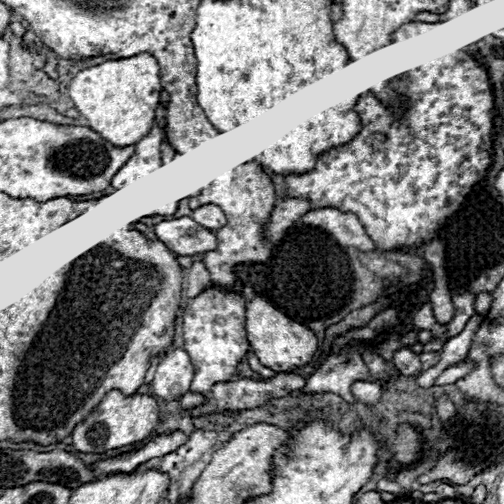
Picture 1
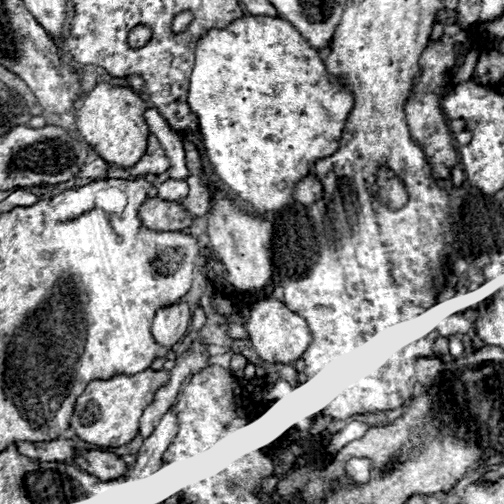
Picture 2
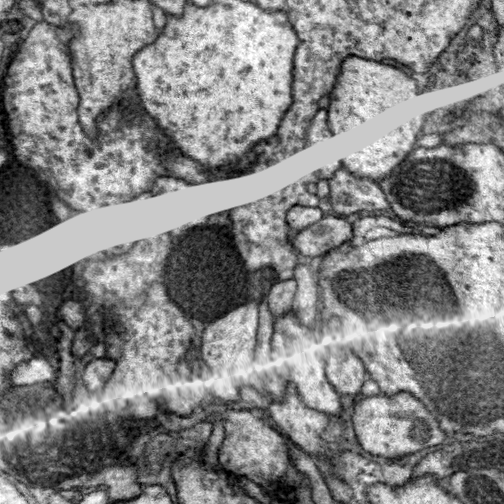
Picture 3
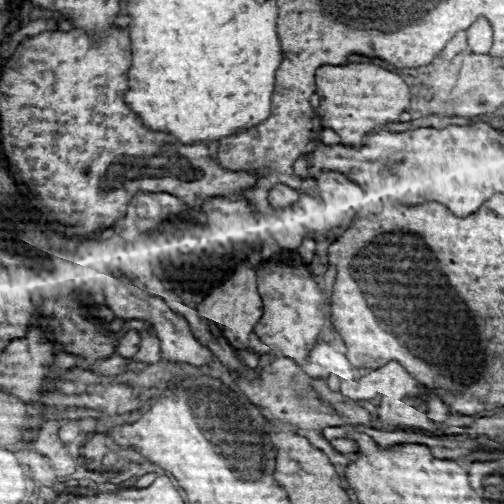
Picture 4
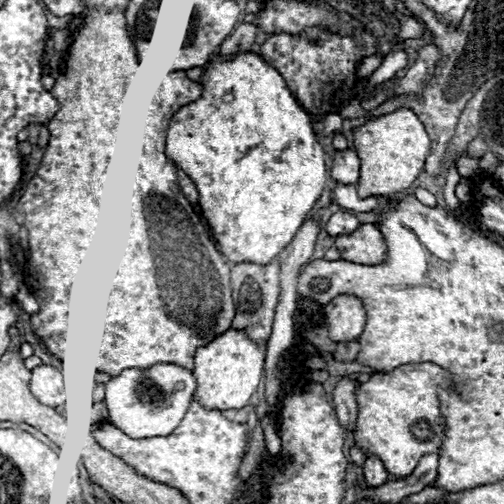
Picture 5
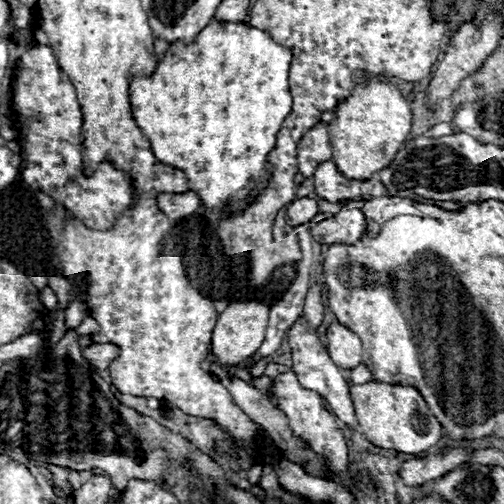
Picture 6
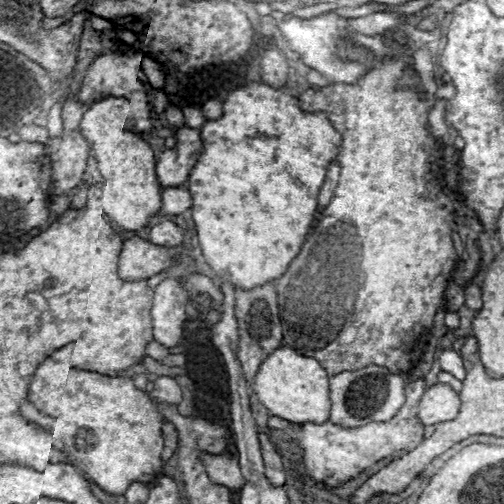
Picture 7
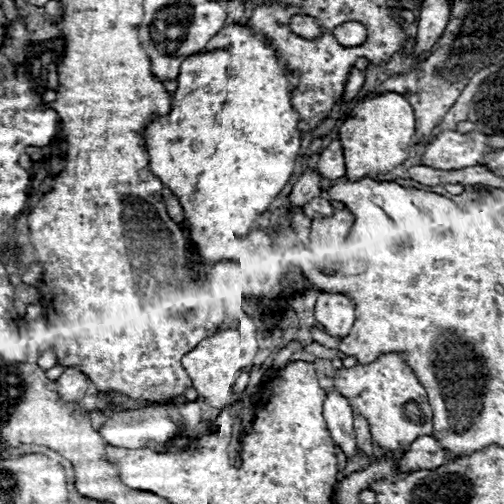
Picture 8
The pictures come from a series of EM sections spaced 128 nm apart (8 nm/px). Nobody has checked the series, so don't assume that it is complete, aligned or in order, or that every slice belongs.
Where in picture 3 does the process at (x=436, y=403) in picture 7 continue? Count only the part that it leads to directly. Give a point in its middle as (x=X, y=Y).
(x=97, y=371)

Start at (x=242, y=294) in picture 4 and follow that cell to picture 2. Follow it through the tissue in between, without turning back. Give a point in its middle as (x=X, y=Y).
(x=278, y=336)

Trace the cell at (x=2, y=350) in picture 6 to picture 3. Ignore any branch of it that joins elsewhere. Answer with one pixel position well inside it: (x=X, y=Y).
(x=39, y=370)

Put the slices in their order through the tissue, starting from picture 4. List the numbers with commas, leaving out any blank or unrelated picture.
4, 1, 3, 6, 2, 8, 5, 7

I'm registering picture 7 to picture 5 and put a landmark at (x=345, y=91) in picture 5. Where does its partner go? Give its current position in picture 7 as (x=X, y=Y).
(x=161, y=102)

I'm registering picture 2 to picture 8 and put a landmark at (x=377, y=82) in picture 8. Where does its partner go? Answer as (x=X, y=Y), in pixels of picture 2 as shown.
(x=115, y=82)

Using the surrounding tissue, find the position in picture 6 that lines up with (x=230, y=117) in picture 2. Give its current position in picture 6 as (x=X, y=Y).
(x=253, y=135)

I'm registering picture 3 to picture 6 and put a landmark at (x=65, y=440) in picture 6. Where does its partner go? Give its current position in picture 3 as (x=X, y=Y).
(x=66, y=463)

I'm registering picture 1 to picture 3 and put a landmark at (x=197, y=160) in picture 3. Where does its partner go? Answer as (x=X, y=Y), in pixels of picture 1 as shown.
(x=301, y=185)

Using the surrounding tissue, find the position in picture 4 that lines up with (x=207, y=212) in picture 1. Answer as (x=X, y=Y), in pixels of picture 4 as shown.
(x=285, y=193)

